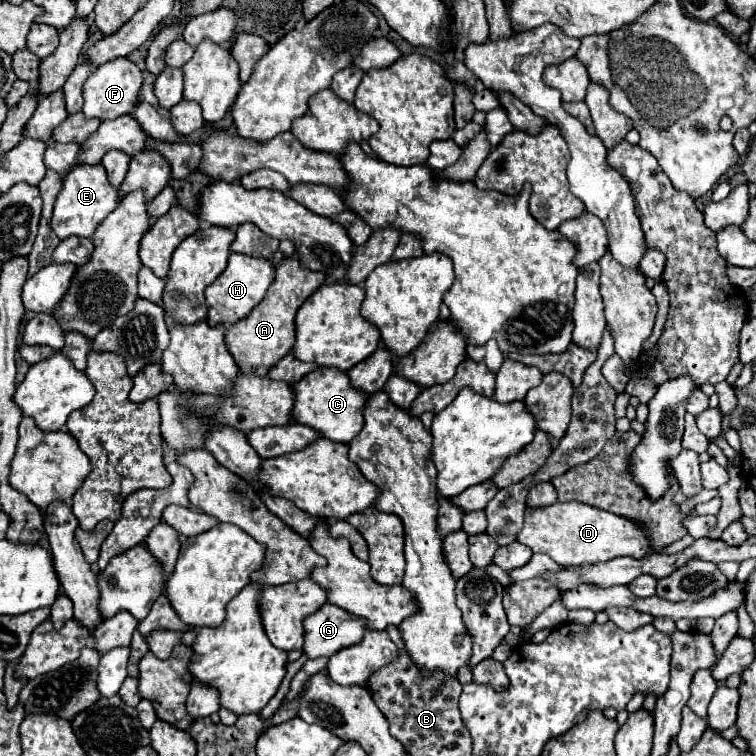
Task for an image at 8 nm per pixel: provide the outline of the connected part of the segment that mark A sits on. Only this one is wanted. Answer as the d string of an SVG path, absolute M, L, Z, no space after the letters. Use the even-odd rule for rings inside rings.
M296 253L286 257L280 265L276 265L276 279L272 283L272 289L268 289L264 301L256 305L256 309L252 309L252 313L244 317L244 321L238 321L226 333L228 351L232 353L236 365L240 367L240 373L254 373L266 377L268 371L292 351L296 341L294 317L300 305L308 299L308 295L312 295L322 283L324 275L304 269Z

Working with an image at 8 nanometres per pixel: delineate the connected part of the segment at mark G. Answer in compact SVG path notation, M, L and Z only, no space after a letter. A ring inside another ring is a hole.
M326 603L312 617L306 617L304 631L304 653L316 659L332 657L340 649L358 645L370 629L366 627L366 619Z

